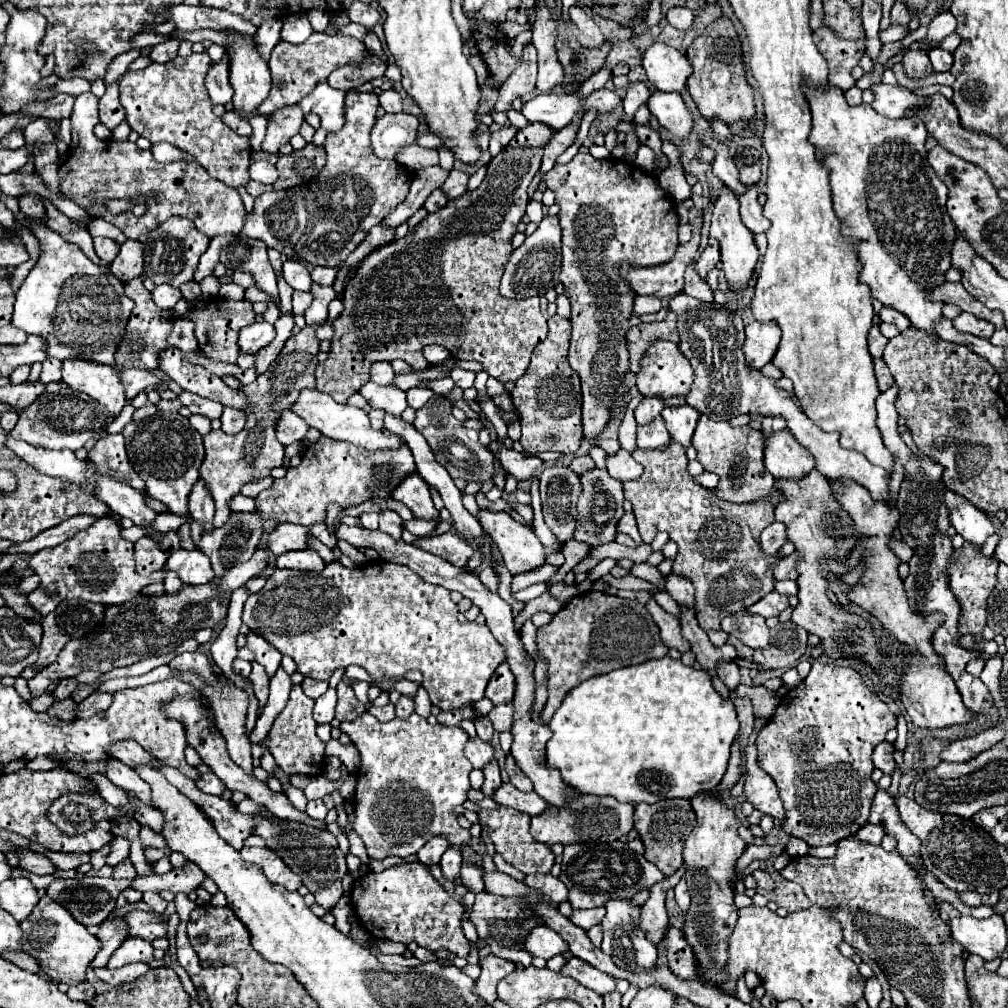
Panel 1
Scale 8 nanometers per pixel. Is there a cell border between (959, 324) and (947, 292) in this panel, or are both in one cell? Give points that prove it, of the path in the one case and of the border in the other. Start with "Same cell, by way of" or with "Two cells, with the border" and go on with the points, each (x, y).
Two cells, with the border (963, 311), (974, 314), (974, 316), (981, 318), (981, 320), (990, 322), (997, 330)

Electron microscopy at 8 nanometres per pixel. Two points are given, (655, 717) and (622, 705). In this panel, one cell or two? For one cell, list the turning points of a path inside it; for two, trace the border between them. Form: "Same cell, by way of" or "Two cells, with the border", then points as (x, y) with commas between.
Same cell, by way of (638, 717)

